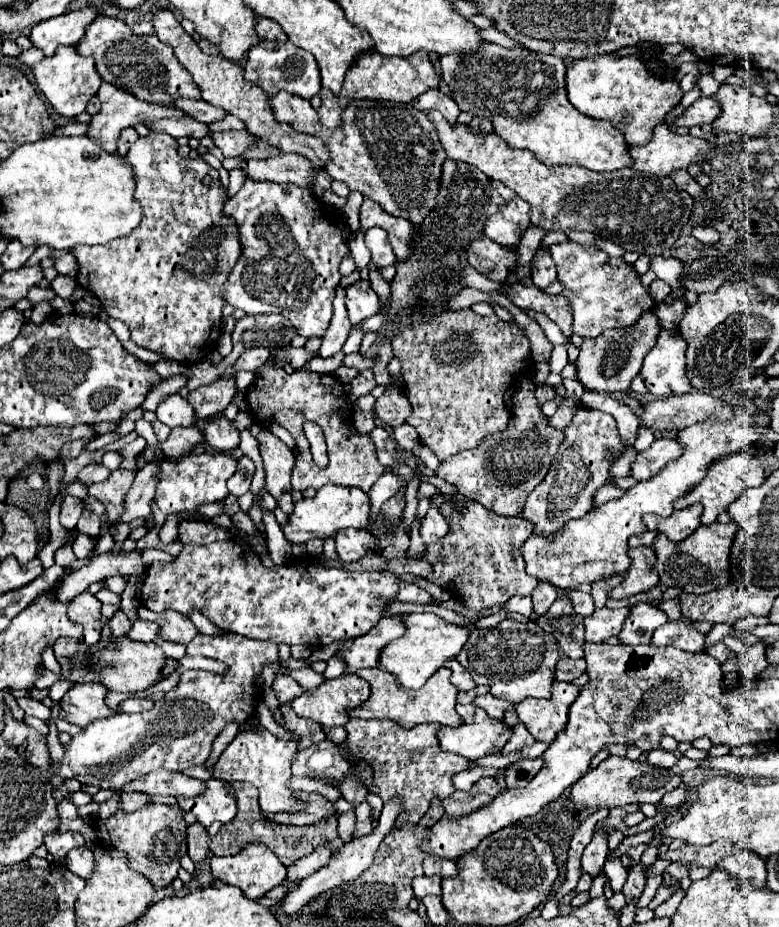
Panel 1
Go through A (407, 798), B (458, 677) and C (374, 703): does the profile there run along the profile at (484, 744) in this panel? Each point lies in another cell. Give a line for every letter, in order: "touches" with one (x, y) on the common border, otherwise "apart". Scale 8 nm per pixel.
A: touches (447, 751)
B: apart
C: touches (450, 726)

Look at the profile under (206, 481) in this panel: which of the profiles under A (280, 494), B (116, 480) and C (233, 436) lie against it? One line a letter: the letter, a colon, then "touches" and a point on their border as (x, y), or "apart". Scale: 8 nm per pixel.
A: apart
B: apart
C: touches (220, 451)

